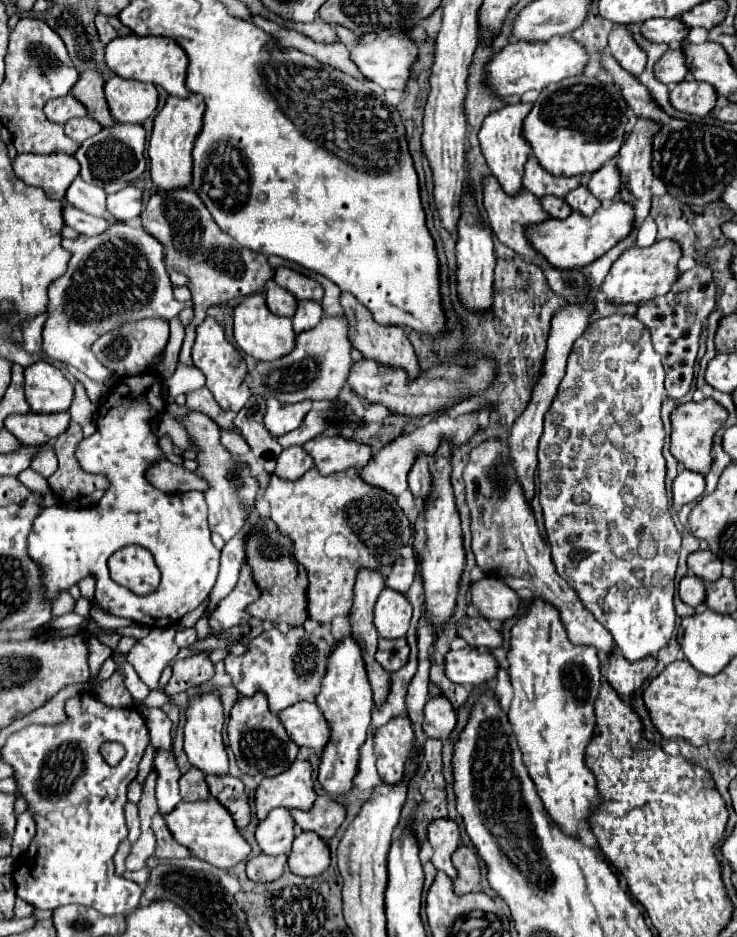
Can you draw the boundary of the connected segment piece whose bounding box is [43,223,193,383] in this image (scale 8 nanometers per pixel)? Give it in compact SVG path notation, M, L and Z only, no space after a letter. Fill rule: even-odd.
M127 223L111 225L103 235L63 239L63 247L71 251L71 261L59 279L49 287L47 321L43 327L43 351L83 371L91 381L107 383L113 375L91 353L91 343L115 327L129 321L157 317L171 321L183 307L193 302L179 303L173 297L173 285L165 273L163 245ZM129 229L129 235L123 231Z

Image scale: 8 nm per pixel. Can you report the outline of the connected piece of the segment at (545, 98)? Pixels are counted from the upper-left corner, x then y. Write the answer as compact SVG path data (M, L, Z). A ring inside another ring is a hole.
M575 75L561 83L555 83L551 87L545 87L531 113L527 115L523 123L523 137L531 145L533 155L537 157L539 165L557 177L573 177L573 175L587 175L595 173L599 167L603 167L609 159L613 159L623 143L623 131L627 123L627 103L621 97L621 91L613 83L603 83L599 77L585 77Z

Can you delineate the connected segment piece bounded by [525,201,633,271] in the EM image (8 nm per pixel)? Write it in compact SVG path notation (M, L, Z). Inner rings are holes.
M613 201L609 207L599 207L593 217L571 213L567 219L547 219L537 225L527 225L525 233L535 247L537 253L541 253L547 263L559 271L571 271L585 267L605 255L611 247L615 247L621 239L625 239L633 229L633 211L623 201Z

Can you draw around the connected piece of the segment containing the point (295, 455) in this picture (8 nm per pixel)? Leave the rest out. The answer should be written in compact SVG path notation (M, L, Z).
M289 447L287 451L283 451L279 455L275 475L281 479L287 479L287 481L295 481L303 473L307 473L311 467L313 467L313 459L311 459L311 455L307 455L303 451L303 447Z

